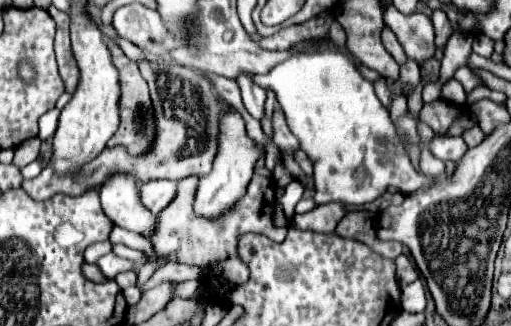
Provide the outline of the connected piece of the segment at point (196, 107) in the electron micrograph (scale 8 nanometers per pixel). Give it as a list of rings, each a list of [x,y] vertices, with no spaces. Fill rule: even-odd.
[[[141,62],[139,70],[149,84],[153,116],[157,120],[157,140],[153,140],[153,152],[145,156],[129,156],[125,148],[105,148],[93,162],[85,164],[77,174],[59,176],[53,168],[43,168],[43,172],[33,180],[23,180],[21,188],[35,200],[45,200],[55,194],[81,196],[89,188],[99,188],[113,172],[129,172],[137,184],[147,180],[179,180],[191,174],[205,176],[211,170],[213,158],[217,154],[217,120],[225,112],[225,104],[217,102],[215,90],[207,80],[185,66],[165,64],[165,62]]]

